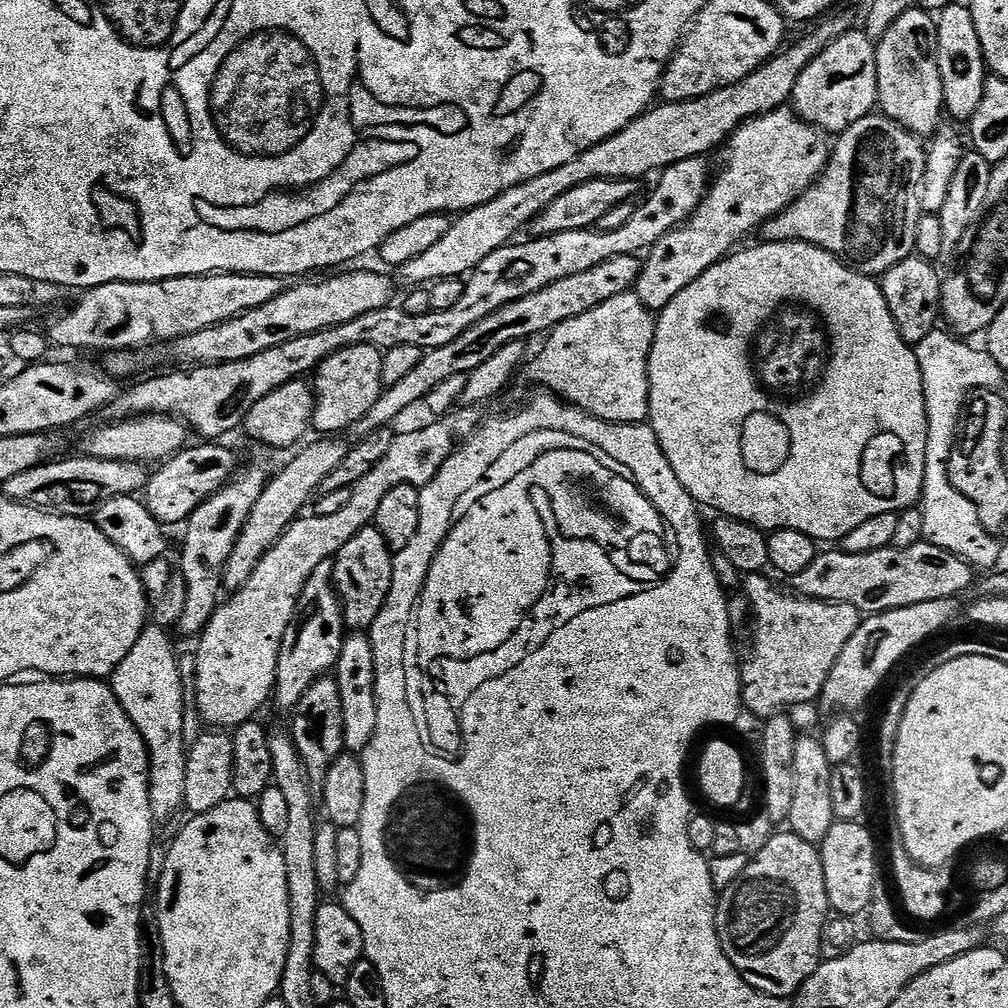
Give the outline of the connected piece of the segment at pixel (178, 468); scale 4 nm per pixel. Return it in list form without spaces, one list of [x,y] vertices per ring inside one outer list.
[[[196,442],[191,446],[185,446],[180,449],[171,459],[163,461],[155,470],[149,475],[149,479],[145,484],[142,493],[142,499],[147,508],[151,512],[151,516],[165,526],[171,524],[185,523],[190,518],[190,514],[194,514],[194,510],[198,510],[198,506],[202,506],[202,502],[207,496],[213,496],[220,488],[223,488],[232,478],[232,473],[238,467],[236,456],[228,448],[223,448],[223,443],[220,442]]]

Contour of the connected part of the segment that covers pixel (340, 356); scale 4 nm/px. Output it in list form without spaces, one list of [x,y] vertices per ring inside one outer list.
[[[350,346],[334,353],[320,363],[314,373],[316,405],[312,411],[311,427],[320,434],[344,434],[378,402],[384,388],[382,362],[384,352],[374,346]]]

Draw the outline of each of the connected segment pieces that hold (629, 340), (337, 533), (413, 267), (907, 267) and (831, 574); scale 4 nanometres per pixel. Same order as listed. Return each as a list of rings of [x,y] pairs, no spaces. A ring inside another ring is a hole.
[[[635,291],[626,294],[618,294],[618,298],[610,298],[610,302],[602,302],[602,306],[594,306],[594,310],[586,310],[586,314],[578,314],[578,318],[570,318],[562,322],[559,326],[547,333],[544,349],[537,354],[527,365],[528,376],[536,384],[541,384],[541,389],[555,394],[561,400],[573,404],[575,408],[580,408],[590,416],[596,416],[599,420],[604,420],[608,424],[642,424],[648,420],[648,407],[650,406],[650,382],[648,381],[648,363],[650,354],[654,346],[654,334],[656,333],[657,317],[637,298]]]
[[[457,406],[445,416],[433,419],[432,424],[425,428],[416,428],[413,432],[399,432],[393,435],[390,442],[390,450],[352,488],[350,502],[342,506],[335,514],[318,516],[315,514],[301,515],[299,520],[295,520],[280,535],[278,542],[270,551],[254,566],[254,574],[250,574],[246,586],[242,586],[236,592],[231,593],[228,601],[221,603],[217,607],[215,614],[210,618],[210,622],[204,627],[204,631],[199,633],[200,645],[196,648],[196,708],[200,711],[200,716],[205,720],[205,725],[216,730],[235,730],[239,724],[245,724],[250,719],[259,717],[260,707],[264,703],[273,699],[276,691],[276,671],[278,670],[278,658],[282,650],[282,642],[286,638],[286,630],[290,622],[296,617],[296,607],[302,594],[302,586],[306,586],[310,574],[314,574],[316,567],[322,562],[332,560],[358,534],[358,530],[369,527],[375,521],[378,514],[378,505],[394,486],[409,484],[415,488],[423,488],[429,484],[442,470],[442,466],[456,452],[464,441],[469,440],[474,435],[477,428],[481,427],[481,409],[476,406]]]
[[[835,16],[828,18],[833,20],[817,23],[813,32],[806,33],[792,46],[790,44],[785,50],[777,52],[746,78],[693,100],[680,100],[676,104],[664,102],[661,108],[653,106],[618,134],[590,146],[590,150],[582,150],[578,158],[570,158],[570,162],[549,170],[547,174],[538,174],[538,178],[530,178],[498,194],[498,198],[490,198],[490,202],[482,206],[459,213],[453,219],[450,230],[446,230],[446,235],[419,258],[403,264],[398,269],[398,276],[408,286],[431,286],[437,280],[467,277],[478,262],[490,258],[494,250],[513,243],[519,237],[516,235],[523,233],[528,223],[546,210],[550,202],[566,194],[566,190],[574,190],[574,186],[582,186],[582,182],[590,182],[594,178],[640,180],[644,176],[651,177],[657,170],[669,168],[674,162],[682,162],[682,158],[707,157],[708,152],[715,153],[746,121],[770,114],[791,101],[802,70],[806,70],[806,66],[810,66],[812,59],[822,54],[826,46],[842,38],[842,34],[853,27],[850,17]]]
[[[915,254],[906,257],[898,266],[885,272],[879,281],[886,306],[890,306],[890,318],[898,326],[898,334],[907,344],[915,345],[926,338],[926,334],[937,331],[942,320],[940,299],[942,298],[942,276],[936,273],[937,265]]]
[[[927,542],[905,548],[883,548],[870,554],[835,551],[821,551],[814,562],[810,562],[806,570],[802,570],[802,574],[791,577],[791,591],[797,596],[805,596],[807,600],[845,604],[854,606],[861,614],[875,614],[918,606],[918,602],[959,597],[959,592],[964,592],[971,586],[974,575],[971,564]]]

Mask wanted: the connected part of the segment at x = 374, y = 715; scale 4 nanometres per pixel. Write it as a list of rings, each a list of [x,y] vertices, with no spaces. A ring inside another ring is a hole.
[[[345,635],[342,654],[338,654],[338,662],[334,669],[334,679],[338,686],[338,694],[342,697],[344,747],[349,753],[362,754],[370,746],[378,726],[376,663],[372,653],[372,642],[367,635]]]

